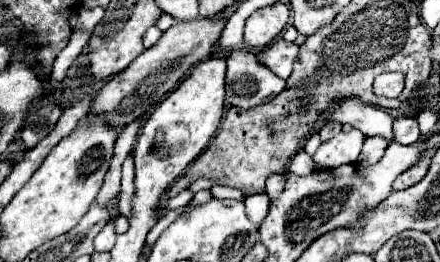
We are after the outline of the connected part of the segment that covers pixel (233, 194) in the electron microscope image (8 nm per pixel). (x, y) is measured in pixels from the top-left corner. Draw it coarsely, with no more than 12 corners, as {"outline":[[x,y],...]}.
{"outline":[[213,186],[215,198],[245,200],[245,194],[229,186]]}

